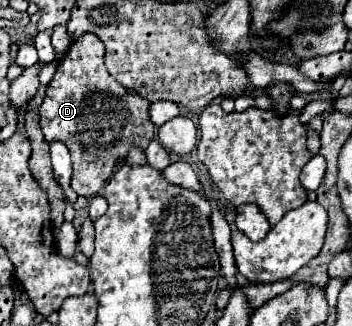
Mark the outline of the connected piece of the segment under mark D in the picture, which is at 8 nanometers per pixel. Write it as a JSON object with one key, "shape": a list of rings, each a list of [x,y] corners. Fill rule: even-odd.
{"shape":[[[85,34],[73,42],[67,58],[59,62],[47,86],[45,100],[39,106],[39,124],[45,140],[59,140],[69,148],[73,160],[71,188],[87,198],[103,190],[115,166],[127,158],[133,146],[145,150],[155,134],[155,126],[149,120],[149,102],[139,94],[127,92],[123,84],[117,84],[103,64],[103,54],[105,46],[93,34]]]}

